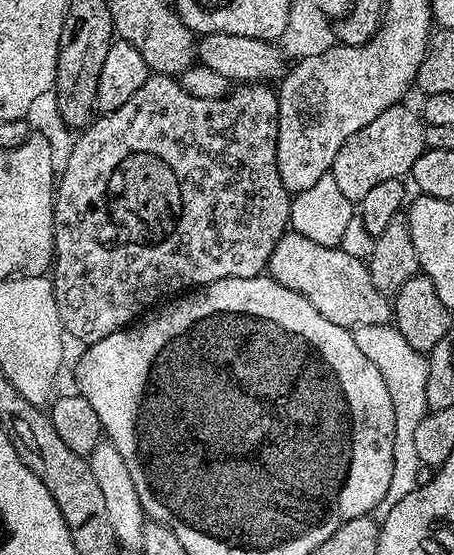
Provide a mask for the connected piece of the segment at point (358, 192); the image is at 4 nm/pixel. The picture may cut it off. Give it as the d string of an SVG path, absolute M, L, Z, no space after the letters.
M396 105L385 109L377 121L369 121L365 129L353 133L345 145L337 153L329 174L337 181L341 193L352 201L361 201L373 185L381 185L381 181L400 179L410 172L411 166L421 157L425 150L423 145L423 128L425 126L422 118L415 115L404 105Z

